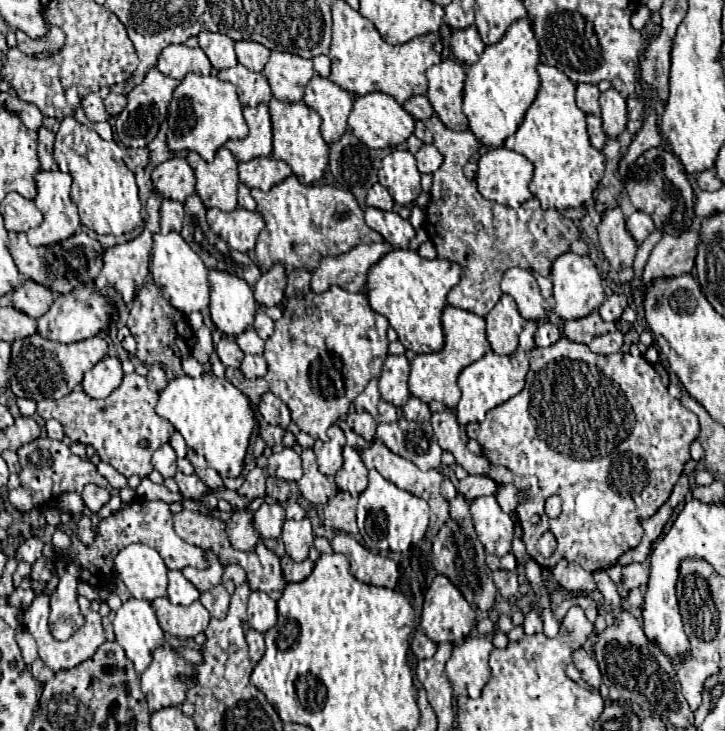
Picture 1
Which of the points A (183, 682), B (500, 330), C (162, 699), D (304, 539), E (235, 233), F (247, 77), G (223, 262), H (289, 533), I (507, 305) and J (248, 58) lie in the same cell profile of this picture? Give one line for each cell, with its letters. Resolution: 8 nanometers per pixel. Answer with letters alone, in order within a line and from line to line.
A C
B I
D H
E
F
G
J

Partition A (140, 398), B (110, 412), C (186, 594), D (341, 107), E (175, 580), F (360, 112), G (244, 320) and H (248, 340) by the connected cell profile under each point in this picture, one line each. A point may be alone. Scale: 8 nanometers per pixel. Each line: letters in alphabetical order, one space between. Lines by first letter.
A B
C E
D
F
G
H

